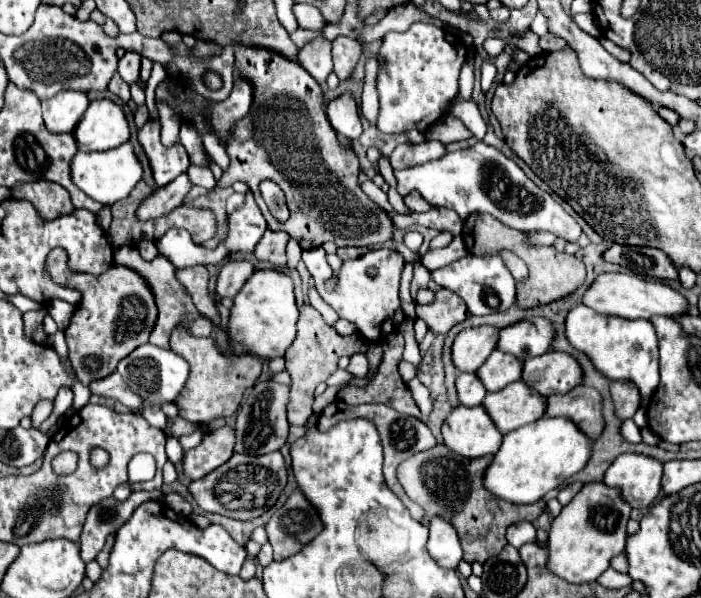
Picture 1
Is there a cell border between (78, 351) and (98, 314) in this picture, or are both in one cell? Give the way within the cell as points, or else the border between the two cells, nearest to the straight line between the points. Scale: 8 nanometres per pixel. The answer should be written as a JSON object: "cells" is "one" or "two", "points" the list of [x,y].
{"cells":"one","points":[[83,331]]}

